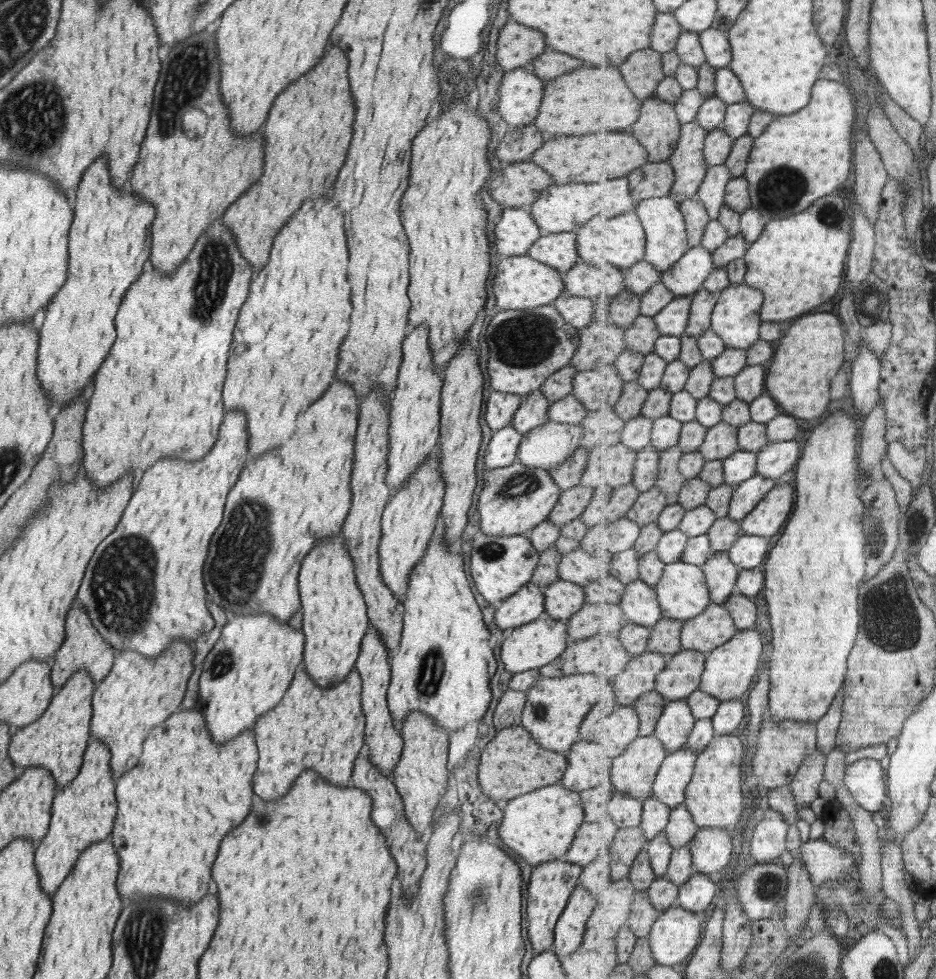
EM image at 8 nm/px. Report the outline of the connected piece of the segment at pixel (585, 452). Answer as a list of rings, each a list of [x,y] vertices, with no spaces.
[[[580,446],[572,453],[572,456],[568,460],[565,460],[562,464],[552,466],[552,468],[547,470],[561,491],[568,490],[572,487],[579,490],[589,453],[590,451],[588,449]]]

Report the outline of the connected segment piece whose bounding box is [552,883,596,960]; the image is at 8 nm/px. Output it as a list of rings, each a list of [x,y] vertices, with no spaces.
[[[581,883],[573,890],[554,929],[552,951],[563,960],[581,947],[587,920],[593,914],[596,899]]]

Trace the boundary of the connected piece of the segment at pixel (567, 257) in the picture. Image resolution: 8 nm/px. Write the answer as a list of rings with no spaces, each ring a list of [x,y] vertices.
[[[577,232],[542,235],[527,252],[530,258],[543,262],[562,276],[579,260],[576,250]]]

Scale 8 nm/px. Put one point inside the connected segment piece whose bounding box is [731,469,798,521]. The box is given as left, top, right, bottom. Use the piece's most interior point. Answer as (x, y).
(750, 494)

